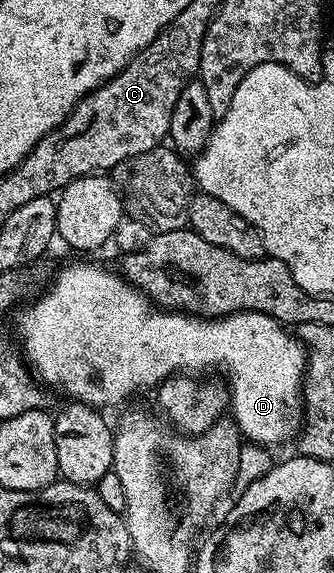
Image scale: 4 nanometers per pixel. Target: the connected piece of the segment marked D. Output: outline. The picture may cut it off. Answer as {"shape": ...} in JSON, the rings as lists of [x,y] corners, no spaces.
{"shape":[[[76,262],[53,280],[52,287],[37,302],[30,303],[17,316],[16,334],[24,345],[23,357],[35,375],[53,386],[50,387],[53,391],[65,390],[69,399],[85,406],[120,406],[135,390],[159,387],[161,382],[187,371],[184,370],[187,366],[216,365],[228,369],[228,378],[232,381],[230,418],[249,443],[273,448],[279,442],[288,442],[291,438],[293,441],[302,425],[306,351],[291,329],[265,314],[244,310],[240,314],[225,314],[223,318],[205,318],[150,308],[148,297],[127,277],[120,275],[119,278],[114,271],[92,262]]]}

